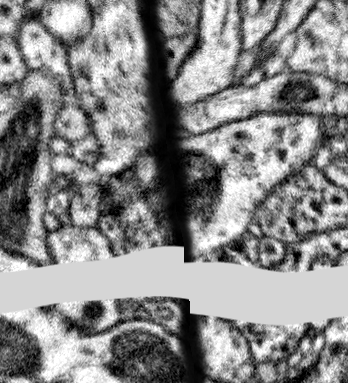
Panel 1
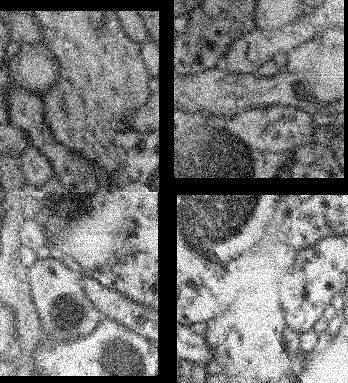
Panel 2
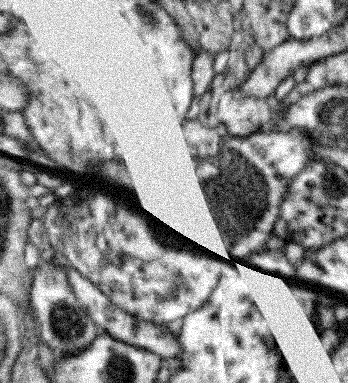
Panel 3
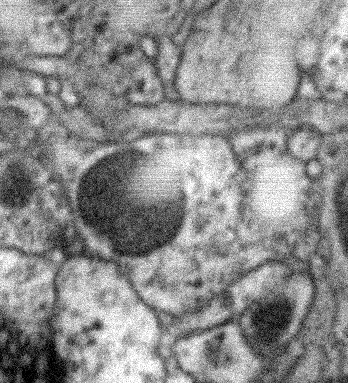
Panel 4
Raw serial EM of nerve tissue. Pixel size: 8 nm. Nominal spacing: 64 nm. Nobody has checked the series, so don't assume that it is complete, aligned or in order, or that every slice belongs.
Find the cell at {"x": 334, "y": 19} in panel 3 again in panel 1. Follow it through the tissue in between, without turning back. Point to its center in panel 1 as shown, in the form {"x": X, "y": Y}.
{"x": 266, "y": 0}

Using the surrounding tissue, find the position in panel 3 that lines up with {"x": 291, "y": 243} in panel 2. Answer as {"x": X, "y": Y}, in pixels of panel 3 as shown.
{"x": 303, "y": 244}

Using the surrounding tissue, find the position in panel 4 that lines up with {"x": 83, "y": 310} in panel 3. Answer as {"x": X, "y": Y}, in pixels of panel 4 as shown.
{"x": 254, "y": 299}

